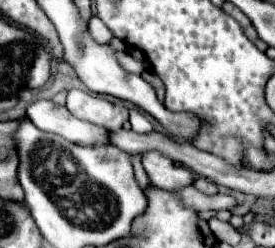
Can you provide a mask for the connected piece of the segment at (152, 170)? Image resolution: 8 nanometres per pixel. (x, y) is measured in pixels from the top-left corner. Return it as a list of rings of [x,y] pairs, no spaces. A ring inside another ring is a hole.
[[[147,151],[143,153],[143,167],[151,181],[151,185],[165,189],[165,191],[177,191],[187,185],[193,185],[193,173],[187,167],[175,167],[175,163],[169,157]]]

